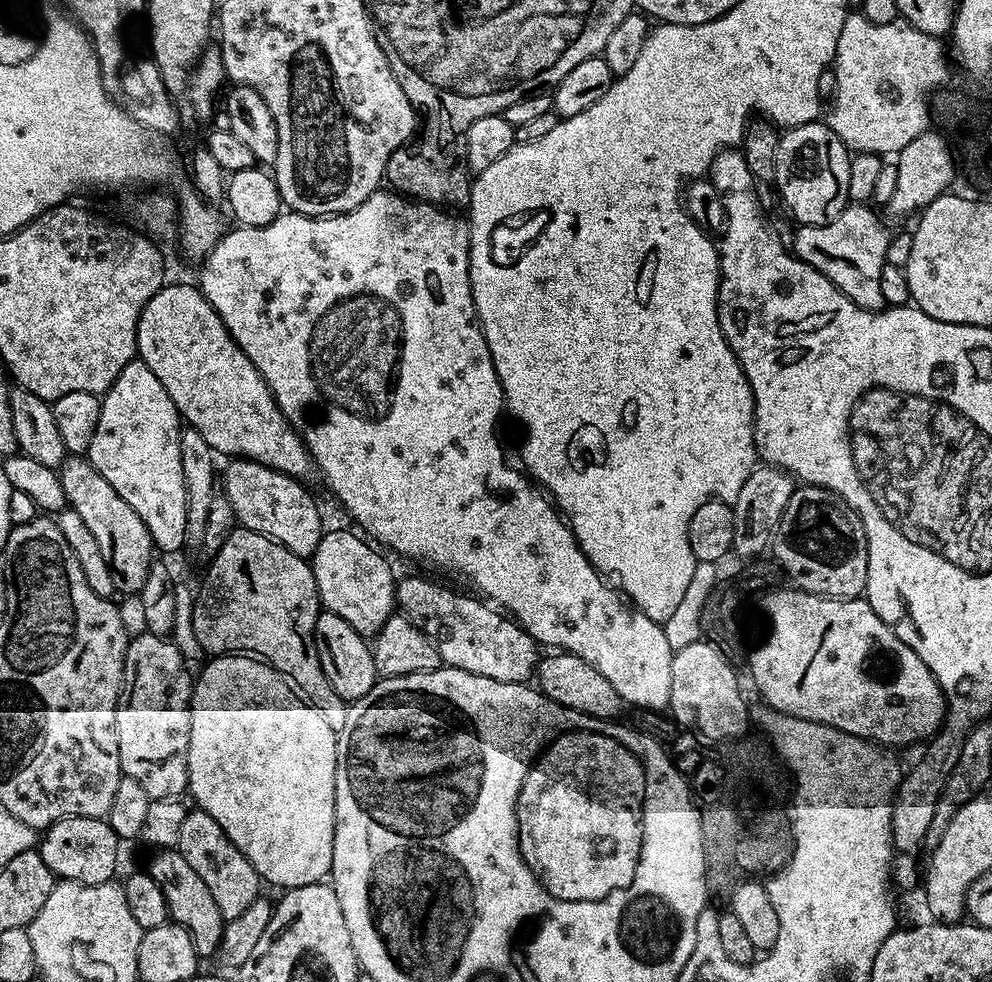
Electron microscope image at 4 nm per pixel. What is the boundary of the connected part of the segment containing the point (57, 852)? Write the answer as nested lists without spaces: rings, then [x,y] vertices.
[[[67,816],[51,826],[43,829],[38,840],[38,851],[42,862],[50,866],[52,875],[60,880],[73,880],[79,884],[107,884],[113,879],[116,872],[116,863],[120,860],[122,841],[114,834],[107,819],[98,816]]]

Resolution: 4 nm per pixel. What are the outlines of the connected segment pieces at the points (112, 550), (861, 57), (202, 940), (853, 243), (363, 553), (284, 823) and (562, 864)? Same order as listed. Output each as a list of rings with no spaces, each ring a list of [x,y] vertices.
[[[86,458],[65,459],[58,471],[62,490],[68,499],[67,507],[73,508],[94,533],[98,547],[102,549],[102,558],[106,558],[106,566],[110,566],[110,578],[116,592],[139,594],[154,562],[154,545],[150,530],[146,530],[146,522],[142,522],[142,518],[130,510],[114,486],[110,486],[110,482],[106,482],[106,478],[102,478],[102,474],[98,474],[98,470]]]
[[[861,12],[848,14],[835,47],[832,63],[835,94],[831,101],[832,112],[826,117],[826,122],[849,151],[892,156],[929,129],[929,97],[949,81],[948,60],[941,44],[943,43],[939,37],[918,30],[903,18],[898,18],[892,23],[874,24]]]
[[[156,850],[151,853],[152,861],[146,865],[148,876],[154,880],[166,898],[168,915],[171,923],[181,924],[190,934],[196,947],[196,954],[201,958],[215,957],[220,951],[220,939],[224,933],[225,918],[214,903],[206,882],[198,878],[198,873],[190,867],[190,862],[182,858],[178,850]]]
[[[849,203],[847,208],[830,222],[822,226],[797,227],[796,237],[790,240],[791,251],[802,262],[814,266],[818,274],[825,276],[846,298],[871,312],[881,311],[885,307],[882,298],[882,270],[886,263],[886,250],[890,231],[876,217],[877,209],[867,203]]]
[[[325,531],[310,563],[321,605],[327,611],[338,614],[338,618],[346,618],[346,622],[350,622],[361,636],[372,638],[394,615],[397,577],[392,576],[391,566],[375,552],[377,549],[353,532]]]
[[[229,654],[209,659],[209,664],[195,677],[190,714],[190,746],[188,747],[188,792],[196,799],[195,807],[210,814],[218,826],[238,846],[238,850],[254,866],[265,885],[277,884],[280,890],[319,884],[332,871],[334,830],[336,829],[336,732],[326,726],[326,718],[292,691],[292,685],[263,660],[247,654]]]
[[[566,732],[566,733],[564,733],[564,735],[562,735],[562,736],[557,736],[557,737],[556,737],[556,739],[555,739],[555,740],[553,740],[553,741],[552,741],[552,743],[551,743],[551,744],[549,744],[549,745],[548,745],[548,747],[547,747],[547,748],[545,748],[545,749],[544,749],[544,751],[543,751],[543,753],[542,753],[542,755],[541,755],[541,756],[540,756],[540,757],[539,757],[539,759],[537,759],[537,761],[536,761],[536,763],[535,763],[535,764],[533,764],[533,765],[532,765],[532,767],[531,767],[531,768],[529,768],[529,770],[528,770],[528,773],[527,773],[527,774],[526,774],[526,778],[525,778],[525,779],[524,779],[524,780],[523,780],[523,784],[522,784],[522,790],[520,790],[520,791],[519,791],[519,797],[518,797],[518,799],[516,799],[516,824],[517,824],[517,828],[518,828],[518,830],[519,830],[519,848],[520,848],[520,853],[521,853],[521,854],[522,854],[522,856],[523,856],[523,860],[524,860],[524,861],[525,861],[525,862],[526,862],[526,866],[530,866],[530,870],[531,870],[531,871],[532,871],[532,872],[533,872],[533,874],[534,874],[534,875],[536,875],[536,876],[537,876],[537,878],[538,878],[538,879],[539,879],[539,880],[540,880],[540,885],[542,885],[542,887],[544,887],[544,889],[546,889],[546,890],[547,890],[547,892],[549,892],[549,893],[550,893],[550,895],[551,895],[551,896],[553,896],[553,897],[554,897],[554,898],[555,898],[555,899],[556,899],[556,900],[569,900],[569,901],[570,901],[570,902],[578,902],[578,901],[579,901],[579,900],[601,900],[601,899],[602,899],[602,898],[606,898],[606,894],[610,894],[610,893],[611,893],[611,892],[613,892],[613,891],[614,891],[614,890],[622,890],[622,889],[623,889],[623,888],[625,888],[625,887],[626,887],[626,886],[630,886],[630,882],[631,882],[631,881],[632,881],[632,879],[633,879],[633,878],[634,878],[634,870],[635,870],[635,869],[636,869],[636,867],[637,867],[637,866],[638,866],[638,858],[639,858],[639,857],[640,857],[640,851],[641,851],[641,850],[642,850],[642,822],[641,822],[641,821],[640,821],[640,820],[641,820],[641,818],[643,818],[643,817],[644,817],[644,768],[643,768],[643,767],[642,767],[642,765],[640,765],[640,760],[639,760],[639,759],[638,759],[638,757],[637,757],[637,756],[636,756],[636,755],[635,755],[635,754],[634,754],[634,753],[632,753],[632,752],[631,752],[631,751],[630,751],[630,750],[626,750],[626,746],[622,746],[622,745],[621,745],[621,744],[619,744],[619,743],[618,743],[618,742],[614,742],[614,738],[606,738],[606,737],[605,737],[605,736],[603,736],[603,735],[602,735],[602,734],[598,734],[598,733],[597,733],[597,732]]]

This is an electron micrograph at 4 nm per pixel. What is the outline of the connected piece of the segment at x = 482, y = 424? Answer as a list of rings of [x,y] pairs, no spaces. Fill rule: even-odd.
[[[377,190],[374,194],[370,194],[370,198],[366,198],[366,202],[362,202],[362,206],[358,206],[349,212],[339,212],[337,216],[303,216],[301,212],[284,210],[281,211],[278,218],[274,218],[274,222],[270,222],[267,226],[258,226],[257,228],[236,226],[233,227],[233,232],[225,231],[212,248],[212,251],[203,257],[201,264],[204,265],[200,268],[200,280],[198,279],[200,292],[210,302],[210,306],[214,306],[218,318],[222,318],[222,322],[228,327],[234,342],[238,342],[238,346],[244,351],[246,358],[250,358],[250,362],[254,362],[254,366],[260,371],[262,378],[268,384],[268,389],[272,391],[272,396],[276,399],[276,405],[280,407],[282,414],[292,424],[293,428],[300,433],[304,444],[308,447],[309,454],[312,456],[313,465],[318,469],[318,472],[320,468],[321,474],[328,479],[328,488],[340,499],[341,506],[360,523],[361,529],[359,528],[359,531],[365,537],[371,538],[377,545],[385,544],[390,551],[397,552],[400,556],[409,556],[412,560],[425,560],[426,563],[433,564],[436,568],[445,568],[446,571],[453,572],[456,576],[461,576],[466,583],[473,584],[477,588],[475,591],[481,597],[487,598],[493,605],[499,606],[520,627],[525,628],[536,639],[537,645],[544,646],[544,644],[549,644],[552,647],[549,649],[577,656],[582,658],[582,662],[590,662],[590,666],[594,666],[594,670],[598,670],[598,674],[603,674],[609,680],[610,686],[614,686],[614,690],[618,690],[621,701],[625,705],[633,704],[634,707],[640,708],[636,710],[667,709],[670,702],[670,674],[672,673],[674,653],[670,642],[666,642],[666,634],[663,627],[657,621],[646,618],[646,614],[639,612],[605,577],[597,572],[596,567],[586,558],[586,554],[582,554],[582,550],[572,534],[572,528],[568,525],[567,520],[560,515],[555,503],[539,487],[534,486],[533,481],[519,467],[516,467],[517,469],[508,468],[508,460],[504,457],[504,448],[500,445],[500,436],[496,433],[496,427],[500,424],[500,412],[502,416],[506,408],[504,391],[500,385],[498,374],[494,370],[492,355],[484,337],[484,329],[476,316],[474,298],[470,290],[470,270],[468,269],[468,263],[470,262],[469,221],[467,219],[459,220],[458,217],[451,216],[448,213],[451,211],[435,204],[425,204],[407,196],[402,196],[395,190],[384,191]],[[392,310],[396,314],[398,323],[392,322]]]

